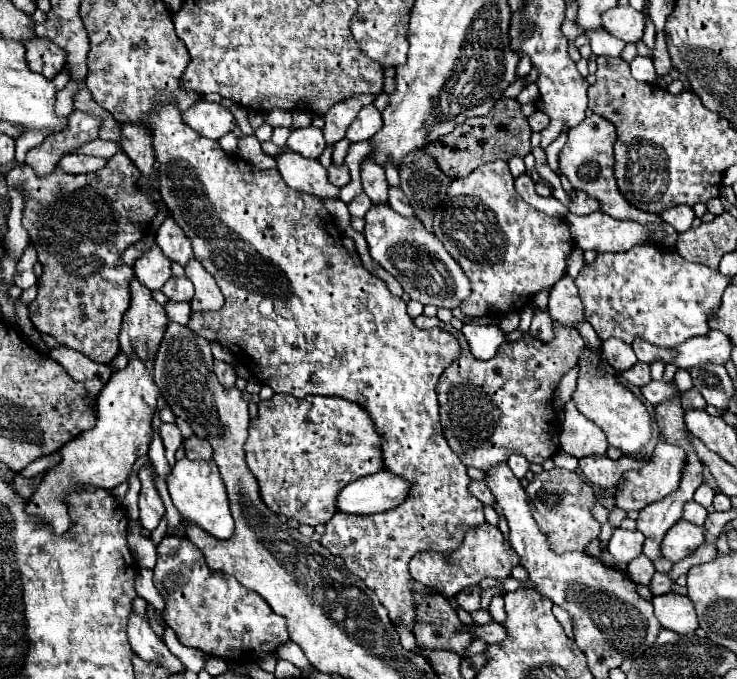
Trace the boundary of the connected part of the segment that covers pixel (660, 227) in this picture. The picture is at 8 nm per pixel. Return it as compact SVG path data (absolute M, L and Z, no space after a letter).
M596 211L596 213L590 213L590 215L574 215L574 213L568 213L566 215L566 223L570 225L570 233L572 233L572 239L578 247L582 247L584 251L586 249L594 249L596 253L618 253L618 251L628 251L632 249L634 245L638 243L656 243L656 245L662 245L662 247L676 247L676 241L678 241L678 233L672 225L660 221L660 223L650 223L650 225L642 225L642 223L636 223L636 221L618 221L602 211Z

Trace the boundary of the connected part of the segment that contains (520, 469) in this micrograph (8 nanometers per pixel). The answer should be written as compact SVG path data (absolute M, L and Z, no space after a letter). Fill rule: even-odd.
M512 455L512 457L508 459L508 465L510 465L512 473L514 473L518 479L522 479L522 477L526 475L526 471L530 469L530 463L528 463L522 455Z

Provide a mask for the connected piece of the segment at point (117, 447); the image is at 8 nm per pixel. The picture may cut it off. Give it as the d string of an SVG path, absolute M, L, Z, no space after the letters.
M130 355L128 365L112 373L112 377L104 385L96 401L98 415L94 429L84 431L82 435L78 435L76 439L72 439L62 447L60 465L48 471L42 485L26 505L26 511L44 517L44 521L52 525L56 535L66 533L70 527L68 505L64 503L64 495L72 491L80 491L78 483L94 485L102 489L114 489L116 485L128 479L136 459L148 453L148 445L152 443L152 435L154 435L152 417L156 413L156 401L160 395L152 371L154 371L152 359L150 363L146 363Z

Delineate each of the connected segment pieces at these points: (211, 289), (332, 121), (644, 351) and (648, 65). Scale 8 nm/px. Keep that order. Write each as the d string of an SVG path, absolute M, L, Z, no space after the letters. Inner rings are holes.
M192 259L186 265L186 277L194 283L196 293L194 299L190 303L192 311L218 311L224 305L224 297L218 289L218 285L214 283L214 279L208 275L208 271L196 261Z
M352 95L350 99L344 99L342 103L336 103L326 115L324 115L324 139L328 145L334 145L336 141L346 137L346 129L356 119L358 111L366 103L374 103L376 95Z
M634 339L632 349L638 357L638 361L642 363L654 363L654 361L662 361L666 365L674 363L674 349L662 349L662 347L654 347L650 343L646 343L644 339Z
M636 57L632 63L630 63L630 69L632 69L632 77L636 81L644 81L644 83L654 83L656 79L656 71L654 71L654 63L652 59L648 57Z

